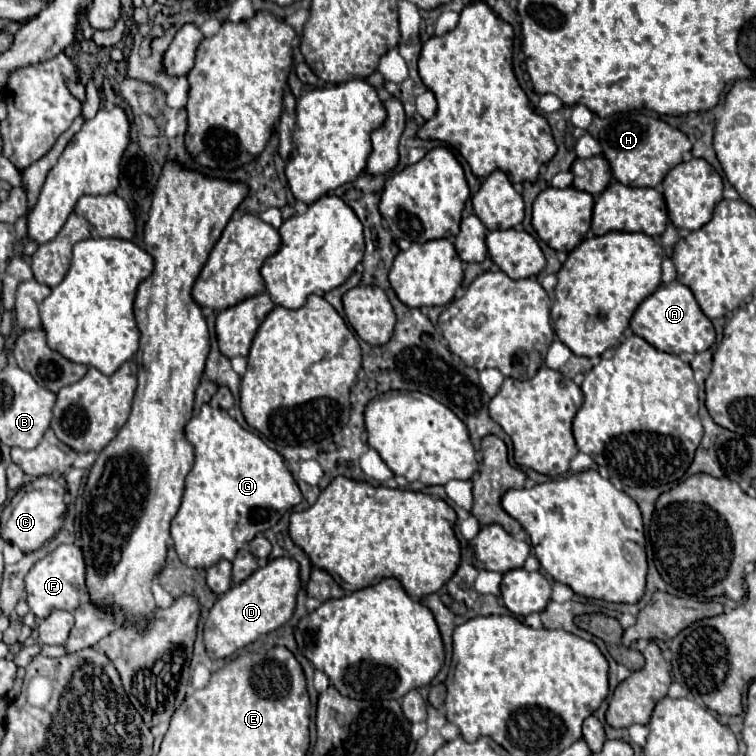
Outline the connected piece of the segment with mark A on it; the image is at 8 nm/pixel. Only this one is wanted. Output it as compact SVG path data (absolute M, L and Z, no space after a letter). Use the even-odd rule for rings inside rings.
M681 282L661 284L649 298L645 298L631 318L631 330L645 338L661 352L681 354L681 352L703 352L715 342L715 328L711 320L701 312L695 296Z

